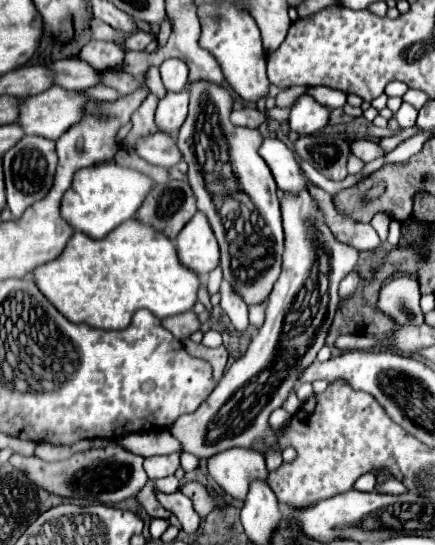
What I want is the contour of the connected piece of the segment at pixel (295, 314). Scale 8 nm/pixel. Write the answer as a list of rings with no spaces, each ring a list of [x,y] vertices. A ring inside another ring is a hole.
[[[304,190],[304,196],[288,196],[284,194],[282,200],[282,222],[284,222],[284,234],[286,234],[286,250],[284,250],[284,264],[282,274],[276,282],[276,288],[272,290],[272,296],[268,298],[266,306],[266,320],[260,328],[260,332],[252,338],[248,350],[224,372],[222,380],[214,388],[214,392],[200,404],[200,408],[192,414],[180,416],[170,432],[180,440],[182,450],[190,452],[198,458],[210,458],[214,452],[222,452],[234,446],[240,448],[252,448],[254,442],[262,440],[266,446],[266,466],[268,470],[276,470],[282,464],[282,452],[278,448],[278,438],[274,430],[268,426],[268,416],[272,410],[280,408],[288,394],[296,390],[296,382],[300,382],[302,372],[316,360],[318,350],[326,344],[328,328],[332,326],[334,314],[336,314],[336,294],[340,280],[352,272],[352,268],[358,262],[358,252],[354,248],[348,248],[346,244],[340,244],[334,240],[334,236],[324,228],[324,220],[320,220],[320,212],[316,212],[316,204],[312,204],[312,198]]]

